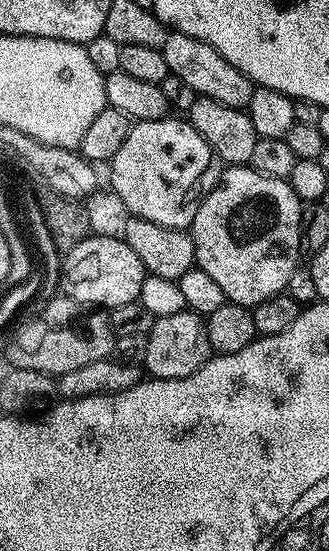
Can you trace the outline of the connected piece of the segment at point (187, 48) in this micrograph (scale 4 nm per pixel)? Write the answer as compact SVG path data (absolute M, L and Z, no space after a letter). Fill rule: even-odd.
M171 31L162 47L164 62L168 62L170 75L182 79L192 86L195 96L212 98L216 102L224 102L224 106L232 106L243 110L249 109L250 99L256 85L246 77L220 50L212 50L208 42L200 42L200 38L192 38L183 32Z

